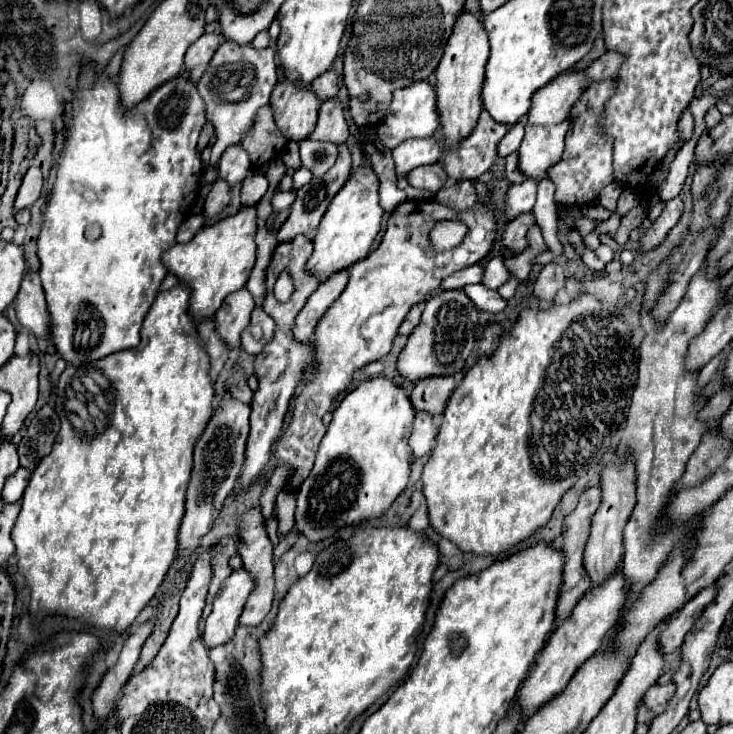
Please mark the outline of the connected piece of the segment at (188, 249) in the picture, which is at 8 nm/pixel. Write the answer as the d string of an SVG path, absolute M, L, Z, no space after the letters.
M242 208L234 216L228 216L228 218L220 220L216 224L210 224L210 226L202 226L200 232L190 242L176 244L174 248L170 248L170 252L166 252L166 256L162 256L162 262L166 264L168 274L174 274L180 284L190 288L188 312L192 314L194 320L204 320L204 318L214 316L228 294L246 286L248 276L250 276L254 262L256 262L254 236L256 236L256 208Z

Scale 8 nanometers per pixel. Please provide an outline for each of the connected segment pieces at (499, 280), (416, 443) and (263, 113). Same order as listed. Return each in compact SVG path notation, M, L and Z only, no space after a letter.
M494 257L484 266L482 284L490 289L497 290L510 276L511 274L504 266L504 258Z
M418 412L416 418L414 418L410 438L408 438L410 448L412 448L412 460L418 460L418 458L430 454L436 434L438 434L438 430L434 426L432 416L430 414L426 416L426 412Z
M260 108L254 116L254 126L250 132L242 138L242 148L248 152L250 162L254 168L260 168L262 164L270 162L272 158L280 156L286 148L286 138L278 130L272 108Z

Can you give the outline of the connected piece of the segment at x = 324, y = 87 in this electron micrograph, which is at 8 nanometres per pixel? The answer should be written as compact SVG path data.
M328 70L326 74L322 74L320 78L314 80L312 84L312 92L318 96L318 100L330 100L330 96L338 94L338 78L334 74L334 70Z

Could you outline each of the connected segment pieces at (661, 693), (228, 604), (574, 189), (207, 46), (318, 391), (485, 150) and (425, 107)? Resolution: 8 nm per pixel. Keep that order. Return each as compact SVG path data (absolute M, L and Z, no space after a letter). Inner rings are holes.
M666 684L666 686L654 686L646 692L644 696L644 706L650 708L650 712L654 712L654 716L662 714L666 710L666 704L670 700L670 696L674 694L674 684Z
M240 568L232 572L218 590L218 596L212 602L212 612L206 618L202 640L206 648L216 648L226 644L238 626L238 616L244 608L248 594L254 588L252 576Z
M604 80L600 84L592 84L584 90L578 102L570 110L570 130L566 134L566 150L558 164L548 170L548 178L556 186L556 202L572 208L580 208L598 198L600 190L608 186L612 178L612 146L610 136L600 134L598 122L604 110L606 100L616 90L614 80Z
M202 34L186 52L186 60L184 60L184 68L188 72L192 72L194 68L208 64L216 52L216 48L222 44L222 36L220 34Z
M406 200L390 214L386 234L380 246L364 260L350 266L350 276L344 292L326 310L314 330L312 344L318 374L296 394L292 420L274 450L278 466L288 466L290 470L286 482L292 492L300 488L300 484L308 478L312 470L316 448L326 432L322 416L332 408L334 398L350 388L354 372L386 356L408 310L416 302L428 300L446 276L480 262L492 248L494 238L496 220L488 204L478 204L476 210L456 212L434 200ZM446 216L458 216L458 220L468 226L468 232L456 248L446 252L434 252L428 244L428 236L432 232L432 226L446 220Z
M482 110L476 130L452 152L442 158L442 168L452 178L476 180L496 162L496 148L500 138L510 130L510 126L498 124Z
M426 80L414 82L406 88L394 90L392 102L390 102L390 112L386 112L382 124L378 126L378 138L386 148L396 148L404 140L410 138L426 138L432 136L434 130L440 126L438 122L438 112L436 112L436 92L434 86L430 86Z

